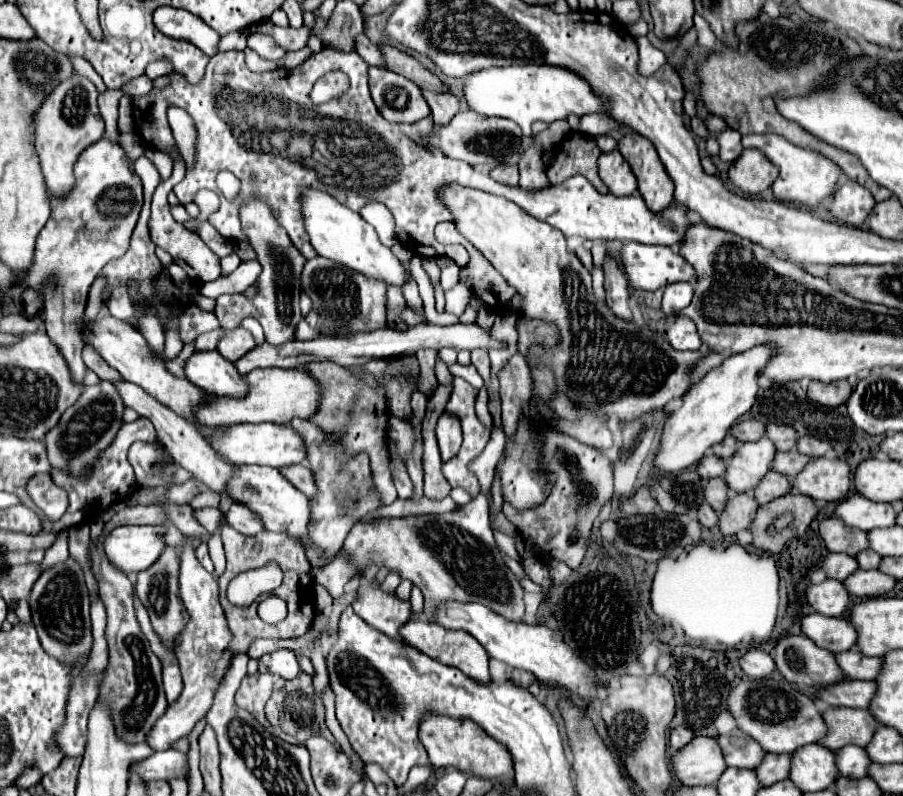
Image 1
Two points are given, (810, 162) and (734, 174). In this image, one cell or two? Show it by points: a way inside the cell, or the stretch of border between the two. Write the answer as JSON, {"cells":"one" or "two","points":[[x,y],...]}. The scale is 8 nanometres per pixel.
{"cells":"two","points":[[744,148],[760,149],[760,151],[762,151],[763,153],[763,156],[768,157],[768,159],[779,169],[778,178],[770,187],[770,191]]}

